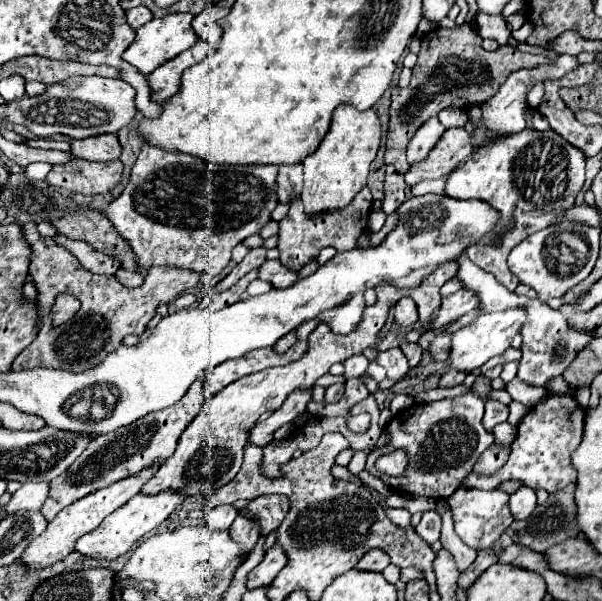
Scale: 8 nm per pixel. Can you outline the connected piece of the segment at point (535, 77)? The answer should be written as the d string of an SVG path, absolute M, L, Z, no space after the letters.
M557 55L551 59L551 63L545 63L545 65L537 65L537 67L531 67L531 69L519 69L519 71L513 71L507 81L501 85L499 93L495 97L491 97L491 101L487 101L487 105L481 107L481 113L483 113L483 125L487 129L487 137L485 141L489 139L495 139L499 135L513 135L513 133L519 133L525 125L527 125L527 119L525 119L525 113L527 113L527 93L531 89L531 85L535 83L543 83L543 81L549 81L549 79L561 79L565 77L569 71L577 69L581 63L577 61L575 55Z

